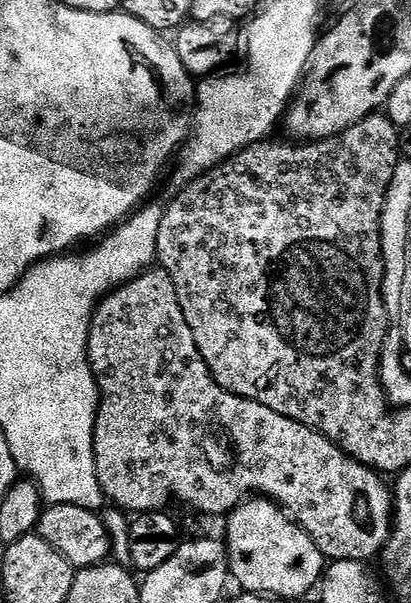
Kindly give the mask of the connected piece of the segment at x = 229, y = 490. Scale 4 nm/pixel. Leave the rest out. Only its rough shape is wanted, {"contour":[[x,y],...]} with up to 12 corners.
{"contour":[[168,272],[94,309],[94,463],[131,515],[281,506],[377,559],[392,490],[222,389]]}

